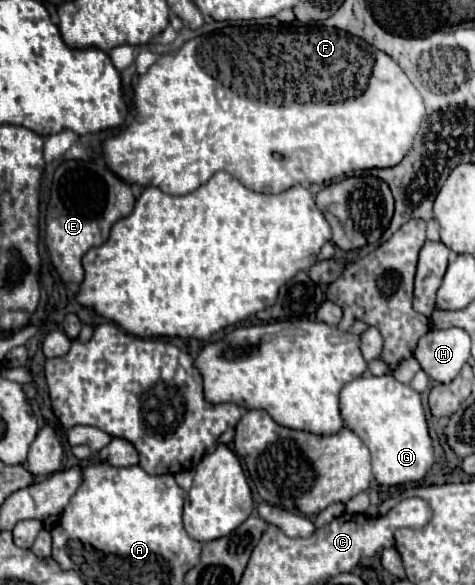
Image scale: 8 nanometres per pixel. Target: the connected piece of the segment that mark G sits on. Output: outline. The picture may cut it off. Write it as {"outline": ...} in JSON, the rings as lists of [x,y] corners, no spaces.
{"outline":[[[365,374],[341,390],[341,416],[369,448],[373,476],[379,484],[397,486],[423,480],[435,464],[433,440],[429,436],[425,410],[419,392],[397,382],[393,376]]]}

